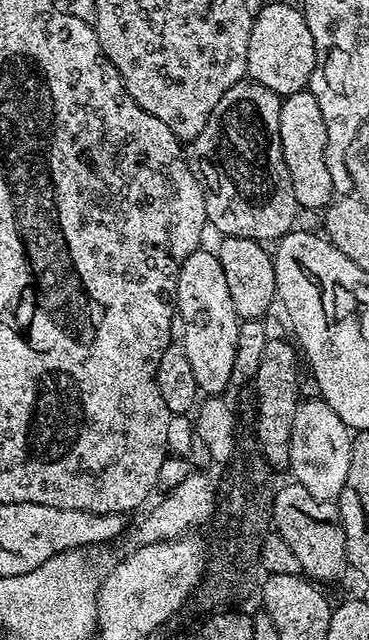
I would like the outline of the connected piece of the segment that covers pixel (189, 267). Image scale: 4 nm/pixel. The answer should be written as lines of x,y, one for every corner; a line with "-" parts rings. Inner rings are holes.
200,249
185,257
177,281
175,305
178,322
183,322
181,342
200,392
207,397
222,396
223,390
232,386
233,357
237,353
237,329
241,320
233,309
225,269
221,269
221,261
214,250

